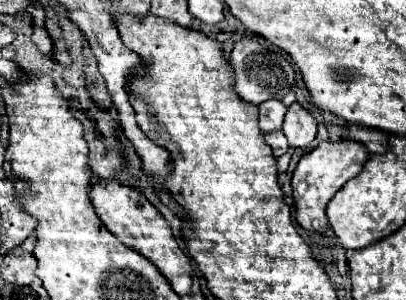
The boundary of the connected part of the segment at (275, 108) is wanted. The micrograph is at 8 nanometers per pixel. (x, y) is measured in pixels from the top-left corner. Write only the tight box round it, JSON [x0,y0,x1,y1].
[259,100,287,132]

